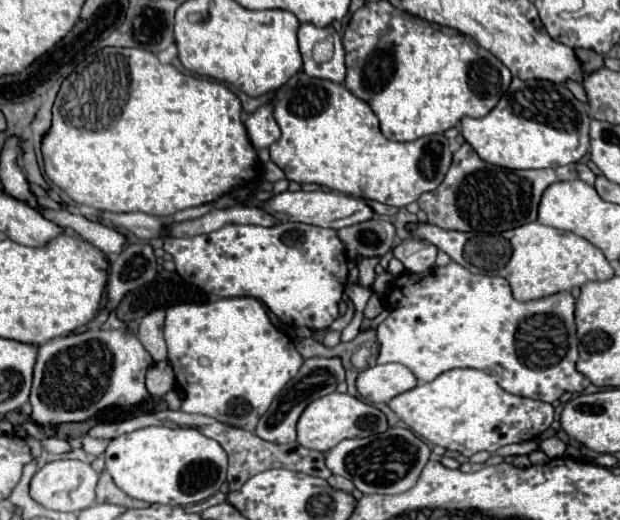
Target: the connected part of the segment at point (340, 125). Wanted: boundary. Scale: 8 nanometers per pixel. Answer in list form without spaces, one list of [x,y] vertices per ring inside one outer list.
[[[299,74],[297,86],[275,102],[273,116],[281,128],[281,138],[269,148],[271,160],[285,172],[287,180],[293,180],[297,184],[319,184],[349,196],[403,208],[415,202],[423,192],[435,190],[451,166],[451,150],[443,134],[433,134],[429,138],[419,138],[413,142],[391,142],[381,134],[377,116],[369,104],[353,96],[343,84],[335,84],[331,80]]]

